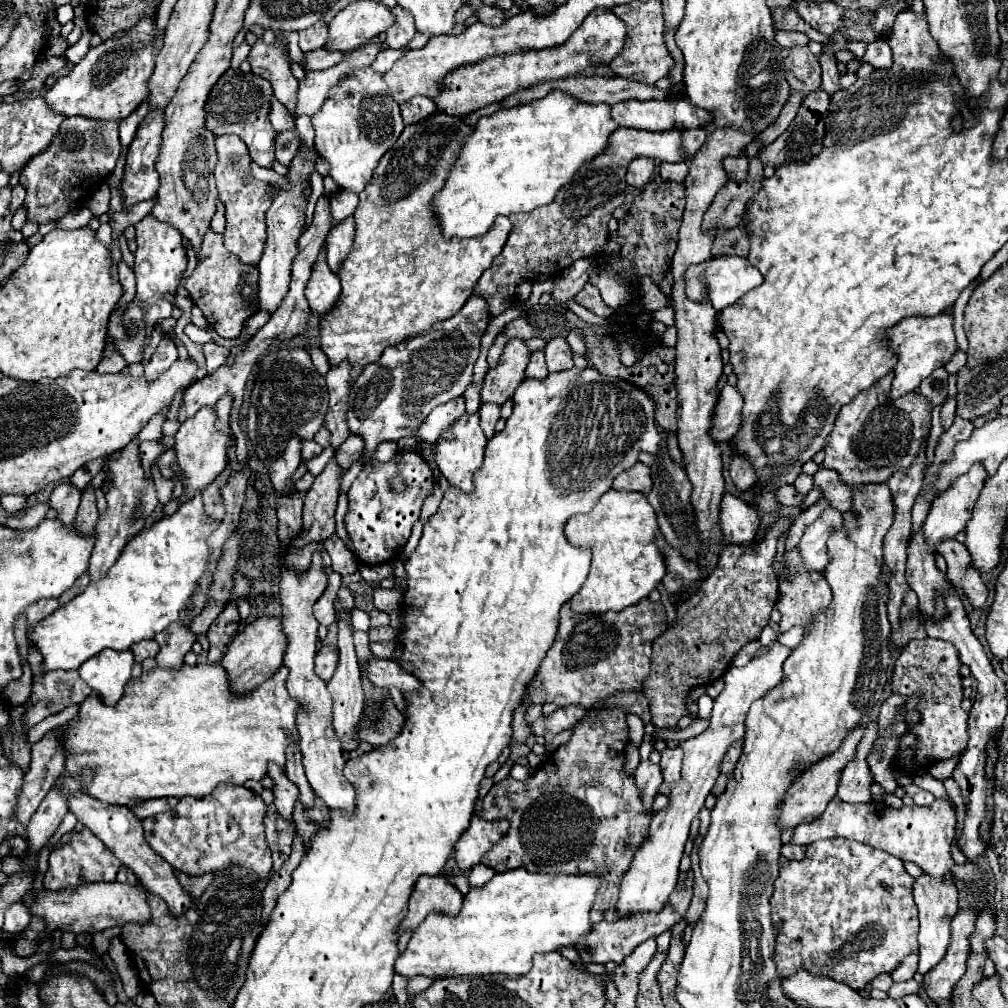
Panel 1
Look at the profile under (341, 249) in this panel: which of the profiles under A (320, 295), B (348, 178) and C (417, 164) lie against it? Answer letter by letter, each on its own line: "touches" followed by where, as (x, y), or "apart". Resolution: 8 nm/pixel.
A: touches (329, 267)
B: apart
C: touches (353, 243)

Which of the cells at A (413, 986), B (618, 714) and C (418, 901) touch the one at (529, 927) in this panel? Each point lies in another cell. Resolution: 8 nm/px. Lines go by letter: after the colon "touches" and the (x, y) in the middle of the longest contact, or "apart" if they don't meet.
A: touches (423, 975)
B: touches (563, 872)
C: touches (441, 914)

